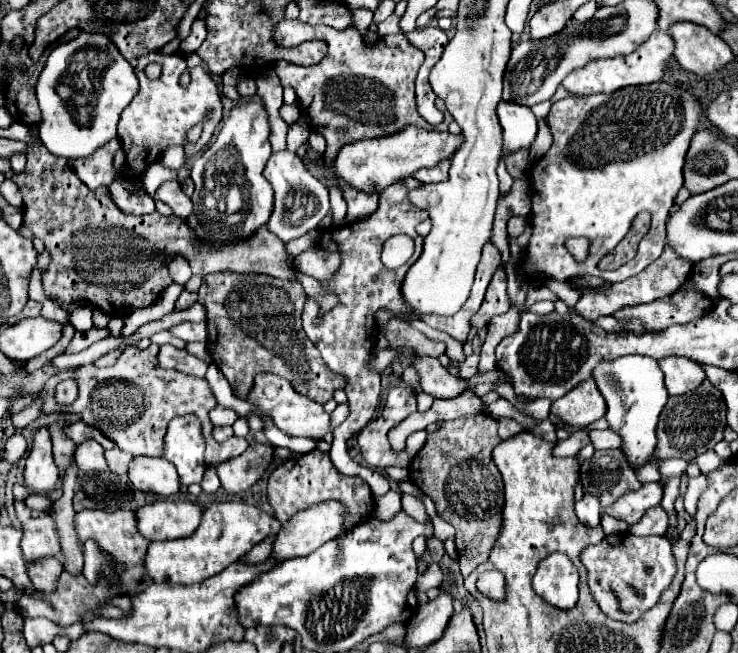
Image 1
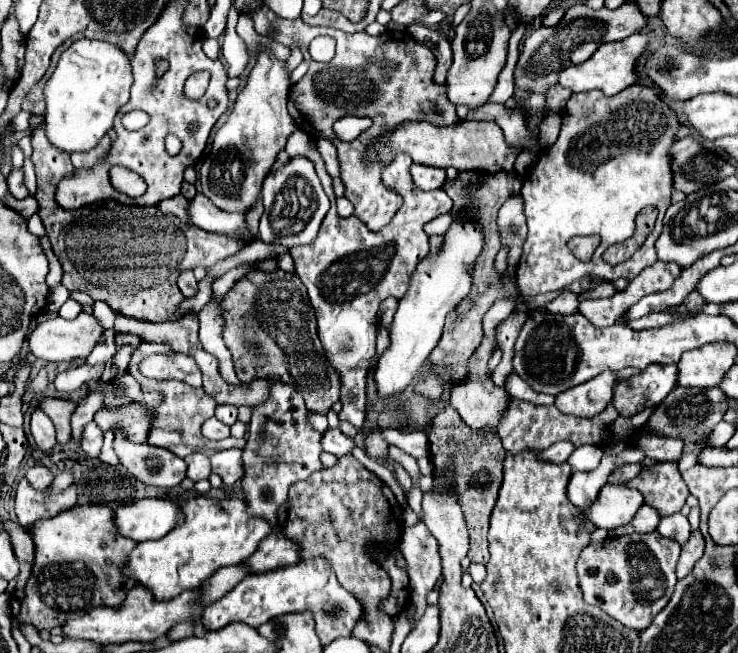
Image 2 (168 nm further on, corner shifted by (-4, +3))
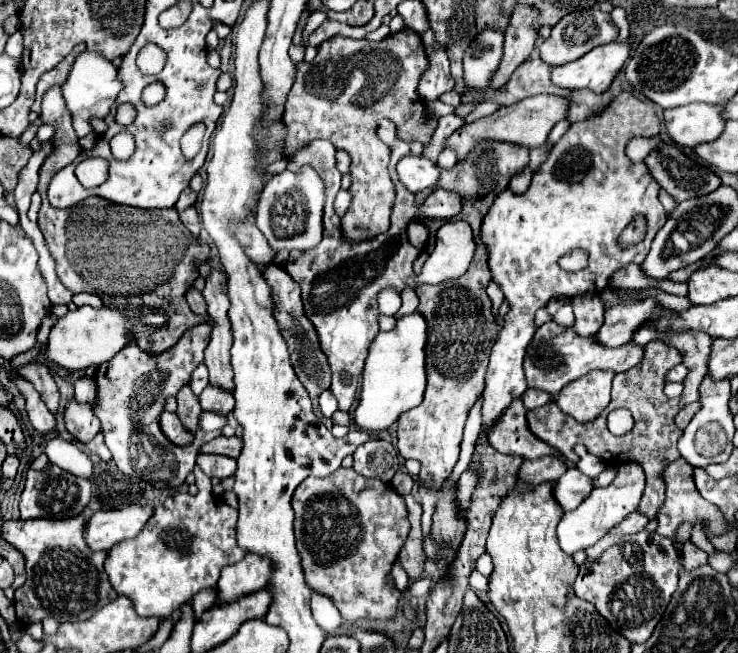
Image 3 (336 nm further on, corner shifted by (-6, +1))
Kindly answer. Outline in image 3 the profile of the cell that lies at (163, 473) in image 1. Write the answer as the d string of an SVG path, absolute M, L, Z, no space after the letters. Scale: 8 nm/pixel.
M210 321L192 327L174 347L156 357L144 353L134 341L134 337L130 337L110 361L98 367L94 379L98 383L100 405L94 409L94 413L102 423L102 433L112 453L112 459L122 473L140 477L156 489L176 489L186 481L188 473L192 473L198 447L222 435L222 431L199 429L196 443L178 447L170 443L158 427L158 415L164 411L164 399L168 395L176 395L180 387L188 383L194 367L204 361L204 347L208 343L208 335Z

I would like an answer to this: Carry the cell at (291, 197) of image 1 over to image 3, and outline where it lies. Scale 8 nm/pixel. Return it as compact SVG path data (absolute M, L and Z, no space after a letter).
M304 165L298 173L282 171L266 183L260 193L256 225L268 239L274 251L282 249L310 249L316 247L322 239L322 209L324 209L324 183L320 175L310 167Z

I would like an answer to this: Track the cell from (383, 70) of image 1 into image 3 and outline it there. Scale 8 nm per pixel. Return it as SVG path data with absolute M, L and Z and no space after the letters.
M398 31L388 35L386 39L374 43L368 39L350 39L350 37L332 37L318 45L318 53L310 65L300 63L296 81L288 93L286 111L284 111L284 125L288 129L286 135L286 155L290 155L296 147L302 143L308 143L312 139L328 139L336 149L344 149L350 159L350 173L352 173L352 205L348 213L342 217L342 231L348 241L358 243L372 239L374 235L386 233L390 227L390 215L396 199L394 183L390 181L388 163L390 163L390 147L386 143L380 143L376 137L376 127L380 119L390 119L396 125L396 137L404 141L420 141L428 143L430 137L436 131L438 117L430 115L426 111L426 103L422 101L418 93L418 83L424 71L430 67L426 49L422 45L420 35L414 35L414 31Z

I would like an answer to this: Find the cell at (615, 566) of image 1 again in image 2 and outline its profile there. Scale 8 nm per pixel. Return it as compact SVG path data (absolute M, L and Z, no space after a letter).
M658 531L608 537L600 545L588 545L576 565L582 597L624 627L644 631L674 593L678 555L680 545L674 539L662 537Z

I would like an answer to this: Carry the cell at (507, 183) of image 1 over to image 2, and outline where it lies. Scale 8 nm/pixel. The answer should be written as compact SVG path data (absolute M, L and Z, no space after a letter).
M484 103L476 109L472 109L464 119L476 119L476 121L496 121L504 137L510 145L514 147L524 147L524 149L538 149L536 141L530 139L530 129L526 121L526 113L520 109L508 109L504 105L496 103Z

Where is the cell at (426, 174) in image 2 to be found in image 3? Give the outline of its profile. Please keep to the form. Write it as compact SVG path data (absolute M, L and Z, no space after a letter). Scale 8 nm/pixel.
M418 155L418 157L404 157L398 167L398 177L400 181L404 183L404 187L412 193L420 193L428 187L434 187L438 177L440 177L440 171L436 167L434 161L430 161L428 157L424 155Z

